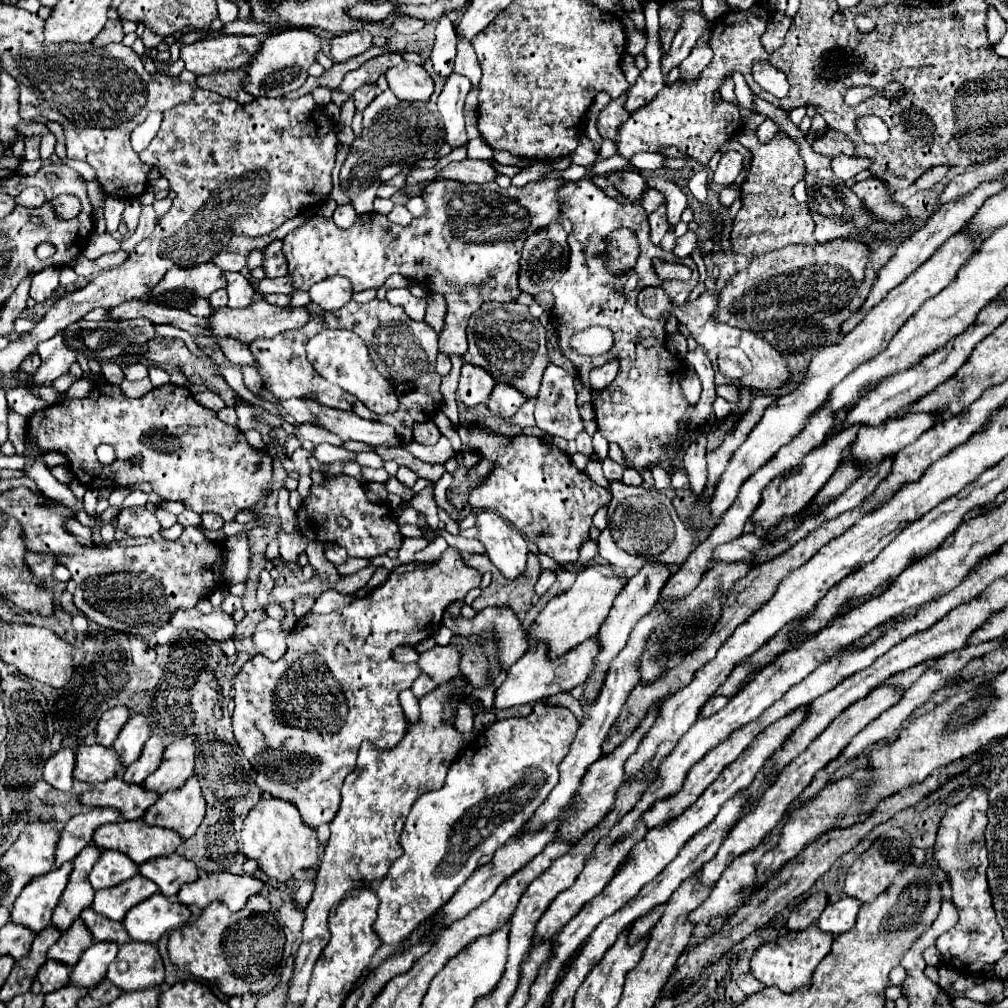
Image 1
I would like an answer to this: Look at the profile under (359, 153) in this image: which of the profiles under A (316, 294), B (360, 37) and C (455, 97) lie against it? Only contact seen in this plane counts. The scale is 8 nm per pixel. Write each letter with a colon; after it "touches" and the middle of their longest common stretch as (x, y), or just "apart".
A: apart
B: apart
C: touches (441, 121)

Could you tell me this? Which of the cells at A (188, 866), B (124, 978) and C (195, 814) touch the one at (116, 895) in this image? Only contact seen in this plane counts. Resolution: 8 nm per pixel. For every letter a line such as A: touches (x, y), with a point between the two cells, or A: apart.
A: touches (150, 879)
B: apart
C: apart

